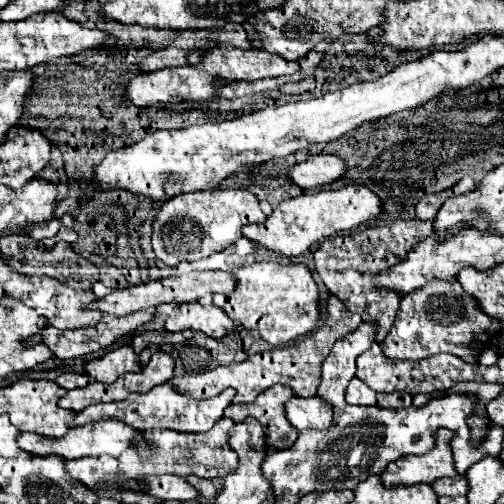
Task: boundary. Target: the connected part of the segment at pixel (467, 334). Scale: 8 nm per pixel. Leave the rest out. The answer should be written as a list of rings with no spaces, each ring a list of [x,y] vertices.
[[[431,280],[425,288],[403,296],[393,328],[383,342],[383,354],[389,358],[421,360],[439,352],[449,352],[469,364],[475,364],[479,354],[493,344],[501,332],[499,328],[501,320],[485,316],[485,312],[477,308],[477,300],[461,288],[459,280]]]

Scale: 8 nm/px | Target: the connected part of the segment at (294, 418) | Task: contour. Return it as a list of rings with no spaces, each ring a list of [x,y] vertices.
[[[313,396],[313,398],[297,398],[287,402],[287,420],[297,428],[317,428],[325,430],[333,424],[333,408],[327,400]]]

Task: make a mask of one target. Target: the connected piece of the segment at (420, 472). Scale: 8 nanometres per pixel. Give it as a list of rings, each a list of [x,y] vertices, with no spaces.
[[[441,428],[441,432],[437,432],[437,444],[433,450],[429,450],[425,456],[401,456],[401,460],[389,464],[389,468],[385,468],[381,474],[383,484],[431,484],[441,476],[457,476],[457,470],[453,468],[453,450],[449,448],[451,438],[453,432],[445,432],[445,428]]]

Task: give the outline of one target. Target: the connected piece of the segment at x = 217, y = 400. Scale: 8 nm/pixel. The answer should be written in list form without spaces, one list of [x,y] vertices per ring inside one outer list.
[[[167,380],[165,384],[151,388],[149,392],[143,394],[133,394],[127,396],[125,400],[119,402],[109,402],[109,404],[95,404],[85,408],[83,412],[77,414],[73,426],[97,420],[97,418],[107,418],[107,416],[115,416],[119,420],[123,420],[125,424],[137,428],[137,430],[149,430],[149,428],[169,428],[175,432],[207,432],[209,428],[213,428],[213,424],[217,424],[217,420],[221,420],[223,410],[233,402],[233,388],[217,394],[215,398],[207,398],[207,400],[195,400],[191,396],[181,396],[181,392],[175,392],[175,388],[171,386],[171,380]]]

